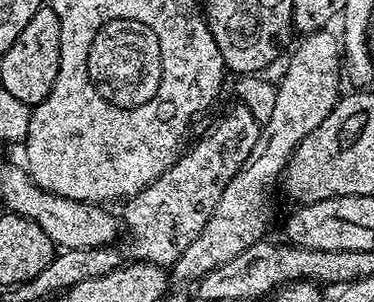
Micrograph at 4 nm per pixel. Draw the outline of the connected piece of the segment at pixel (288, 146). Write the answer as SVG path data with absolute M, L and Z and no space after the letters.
M332 30L310 32L292 52L288 65L284 68L284 77L276 84L274 111L270 113L270 122L263 124L258 142L254 142L254 150L250 150L250 158L230 178L226 190L222 190L222 198L214 206L206 226L186 246L182 255L171 262L170 276L173 281L185 280L188 286L195 285L210 270L222 266L222 262L230 262L230 258L238 258L242 250L254 246L259 240L269 235L268 227L272 224L272 191L277 191L288 166L288 160L294 150L317 128L330 114L342 95L339 88L342 84L342 45L337 33Z

